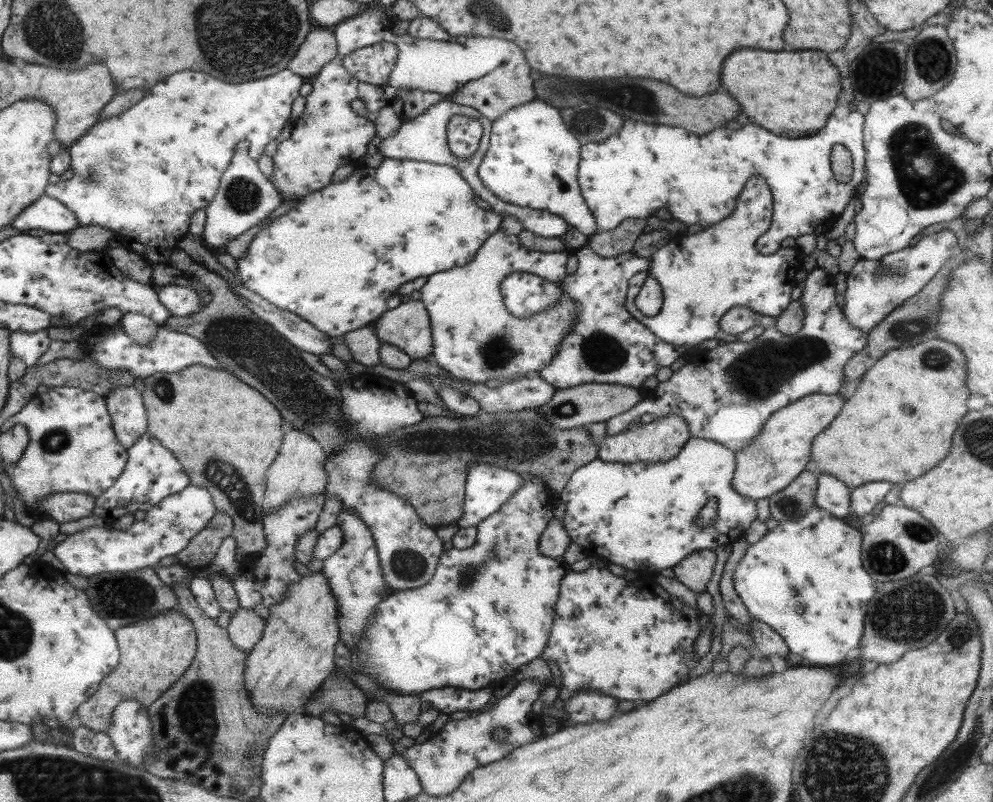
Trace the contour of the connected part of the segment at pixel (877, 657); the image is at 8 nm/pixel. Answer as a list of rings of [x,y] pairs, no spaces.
[[[927,571],[902,580],[879,583],[874,598],[868,601],[860,658],[864,662],[892,664],[908,650],[918,650],[932,644],[957,613],[953,596],[944,585],[938,583],[935,575]]]

